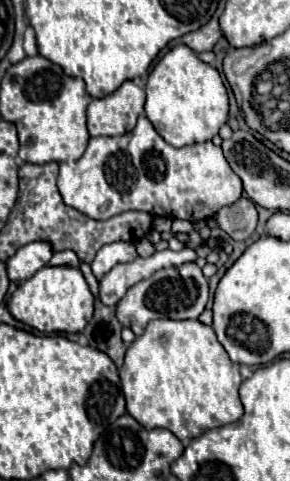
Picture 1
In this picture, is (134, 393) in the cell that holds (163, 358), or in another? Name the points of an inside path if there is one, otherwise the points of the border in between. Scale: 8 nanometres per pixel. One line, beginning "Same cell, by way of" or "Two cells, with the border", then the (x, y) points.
Same cell, by way of (144, 374)

